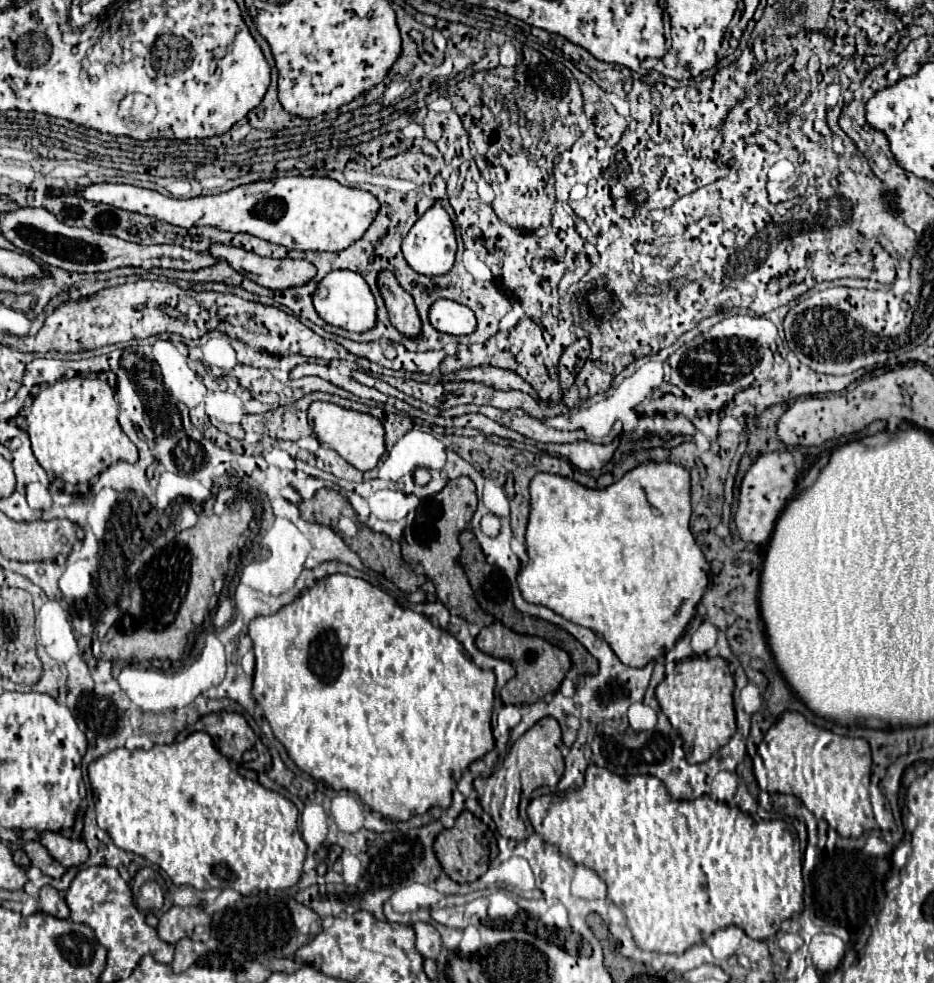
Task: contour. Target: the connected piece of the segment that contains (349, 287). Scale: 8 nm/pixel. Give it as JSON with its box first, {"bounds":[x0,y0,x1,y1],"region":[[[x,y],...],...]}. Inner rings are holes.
{"bounds":[313,270,375,332],"region":[[[333,270],[317,286],[313,294],[313,306],[317,314],[331,326],[339,326],[347,332],[367,332],[375,326],[375,300],[365,280],[351,270]]]}

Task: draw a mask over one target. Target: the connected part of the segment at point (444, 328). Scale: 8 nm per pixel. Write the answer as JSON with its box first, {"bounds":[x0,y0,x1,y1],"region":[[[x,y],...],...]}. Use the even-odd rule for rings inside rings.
{"bounds":[429,300,477,336],"region":[[[437,300],[429,308],[429,322],[435,330],[453,336],[471,334],[477,324],[475,314],[467,306],[461,306],[453,300]]]}

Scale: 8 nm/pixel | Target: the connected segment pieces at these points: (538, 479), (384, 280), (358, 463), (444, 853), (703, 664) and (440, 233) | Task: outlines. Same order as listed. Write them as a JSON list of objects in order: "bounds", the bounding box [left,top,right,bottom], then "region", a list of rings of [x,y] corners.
[{"bounds":[517,462,709,668],"region":[[[645,462],[645,464],[639,464],[637,468],[629,470],[619,482],[615,482],[603,490],[591,490],[571,478],[541,472],[531,480],[529,492],[531,492],[531,506],[529,506],[529,522],[527,522],[527,534],[525,534],[525,546],[527,546],[529,560],[517,574],[517,584],[519,584],[519,590],[525,598],[525,602],[545,606],[545,608],[553,610],[555,614],[571,620],[573,624],[585,626],[585,628],[593,630],[595,634],[603,636],[603,640],[611,646],[611,650],[617,654],[617,658],[623,664],[633,666],[633,668],[641,668],[647,662],[651,662],[653,658],[657,658],[659,654],[665,654],[665,650],[673,648],[677,638],[685,632],[685,626],[693,618],[699,600],[703,598],[703,594],[709,588],[709,564],[689,530],[689,518],[691,518],[689,472],[681,464],[675,464],[675,462]]]},{"bounds":[377,270,421,336],"region":[[[381,270],[377,286],[385,300],[391,324],[405,336],[417,336],[421,332],[421,320],[411,294],[401,288],[395,274],[389,274],[389,270]]]},{"bounds":[309,402,385,470],"region":[[[313,402],[309,406],[309,418],[313,422],[313,430],[317,434],[317,440],[321,444],[333,448],[337,454],[341,454],[349,464],[353,464],[359,470],[373,470],[385,452],[383,426],[371,414],[347,410],[337,404],[331,404],[331,402]]]},{"bounds":[433,812,499,884],"region":[[[461,812],[459,818],[455,820],[455,826],[449,830],[443,830],[435,838],[433,850],[435,850],[437,860],[443,866],[445,874],[449,874],[449,878],[453,878],[459,884],[467,884],[467,882],[481,878],[499,854],[497,840],[495,840],[493,832],[479,818],[475,818],[471,812]]]},{"bounds":[657,656,735,764],"region":[[[691,656],[675,664],[675,668],[665,676],[665,680],[657,686],[657,700],[661,704],[661,712],[669,718],[671,726],[681,734],[683,738],[683,750],[687,752],[689,764],[707,762],[721,746],[729,742],[729,738],[735,734],[735,710],[733,710],[733,676],[727,668],[727,662],[719,656],[707,658],[707,656]]]},{"bounds":[403,206,455,276],"region":[[[431,206],[409,230],[409,234],[403,238],[403,256],[409,262],[409,266],[423,274],[423,276],[439,276],[447,274],[453,266],[455,260],[455,234],[453,234],[453,224],[449,214],[441,206]]]}]

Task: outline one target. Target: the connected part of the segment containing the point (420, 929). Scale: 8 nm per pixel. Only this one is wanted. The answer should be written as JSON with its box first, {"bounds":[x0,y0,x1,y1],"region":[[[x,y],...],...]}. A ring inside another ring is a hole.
{"bounds":[411,922,443,960],"region":[[[415,922],[415,924],[411,924],[411,928],[415,930],[415,936],[417,936],[417,940],[415,940],[417,952],[423,958],[435,960],[441,954],[441,948],[443,948],[439,932],[431,924],[425,924],[425,922]]]}

